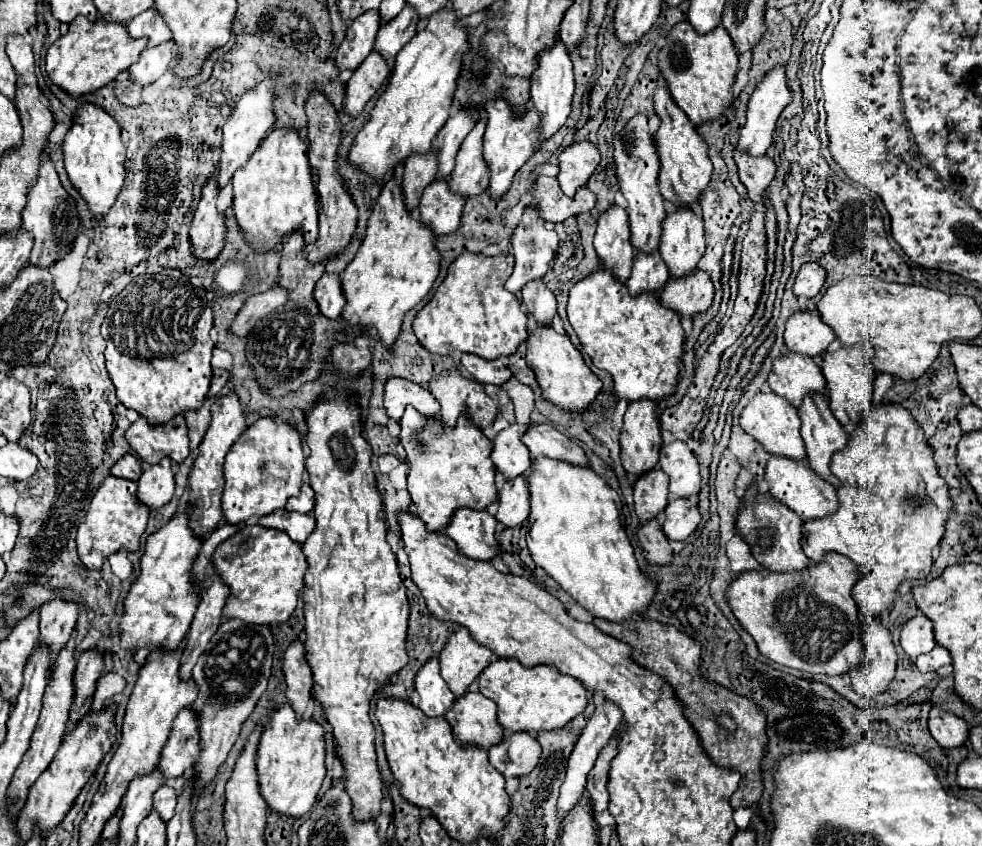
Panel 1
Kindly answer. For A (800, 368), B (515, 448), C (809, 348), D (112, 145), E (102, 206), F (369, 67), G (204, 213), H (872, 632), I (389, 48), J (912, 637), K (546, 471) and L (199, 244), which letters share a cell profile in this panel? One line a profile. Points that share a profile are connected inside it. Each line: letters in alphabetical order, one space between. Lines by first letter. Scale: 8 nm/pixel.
A
B
C
D E
F
G L
H
I
J
K

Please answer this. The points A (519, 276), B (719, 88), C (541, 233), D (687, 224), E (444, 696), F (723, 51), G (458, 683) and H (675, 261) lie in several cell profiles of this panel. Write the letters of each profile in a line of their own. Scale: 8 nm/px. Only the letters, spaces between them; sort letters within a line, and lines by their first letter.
A C
B F
D H
E
G

